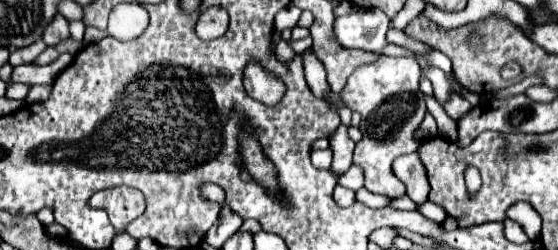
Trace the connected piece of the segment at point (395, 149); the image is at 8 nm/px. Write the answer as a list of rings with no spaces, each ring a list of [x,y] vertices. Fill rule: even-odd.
[[[381,55],[377,61],[357,67],[345,89],[341,91],[343,101],[349,109],[359,111],[363,121],[359,129],[363,131],[363,139],[357,143],[353,153],[353,163],[359,165],[365,173],[367,191],[387,195],[391,199],[405,195],[405,185],[395,177],[391,165],[399,155],[415,153],[419,143],[413,141],[413,131],[425,117],[425,101],[419,91],[421,69],[415,57],[387,57]],[[413,91],[413,93],[409,93]],[[371,161],[371,165],[369,165]]]

